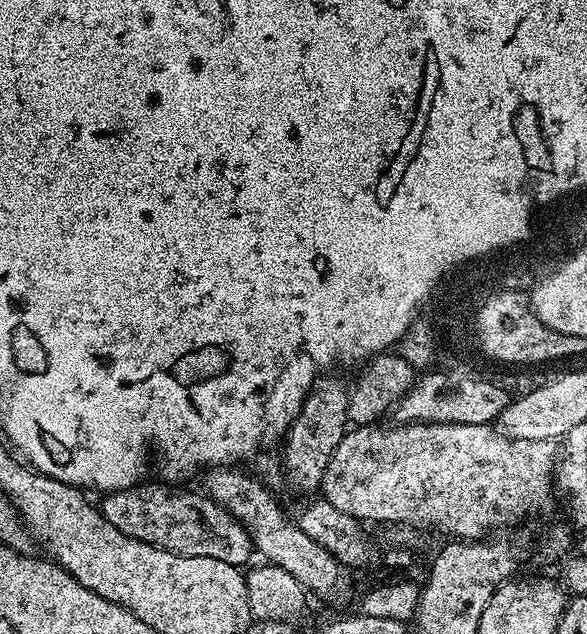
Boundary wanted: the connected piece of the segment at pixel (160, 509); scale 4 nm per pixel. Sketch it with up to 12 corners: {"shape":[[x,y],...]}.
{"shape":[[160,485],[108,493],[117,530],[235,567],[253,556],[239,520],[202,493]]}

